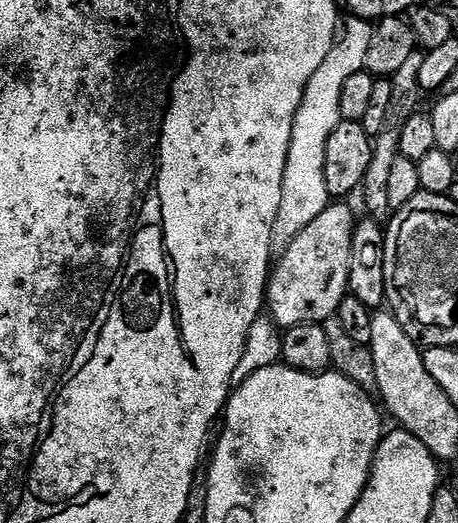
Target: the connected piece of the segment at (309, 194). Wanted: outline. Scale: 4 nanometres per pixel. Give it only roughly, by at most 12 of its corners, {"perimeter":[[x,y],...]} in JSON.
{"perimeter":[[350,17],[295,111],[270,249],[332,202],[324,149],[374,27]]}

